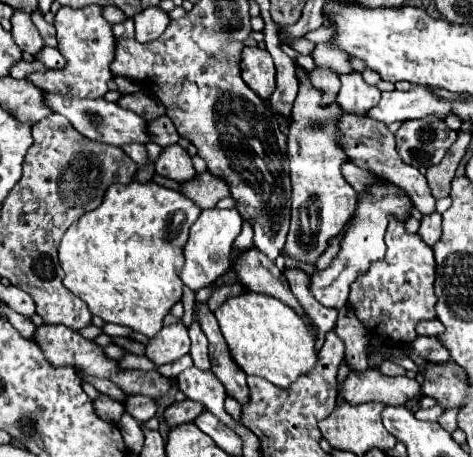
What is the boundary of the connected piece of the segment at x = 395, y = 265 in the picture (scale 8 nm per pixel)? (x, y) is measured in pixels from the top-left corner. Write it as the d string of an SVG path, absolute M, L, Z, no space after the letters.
M390 217L386 229L386 257L382 261L370 263L370 269L352 283L350 307L362 325L396 345L412 343L418 339L416 325L422 319L436 317L436 295L434 295L434 255L432 247L426 245L418 233L406 233L404 223Z

